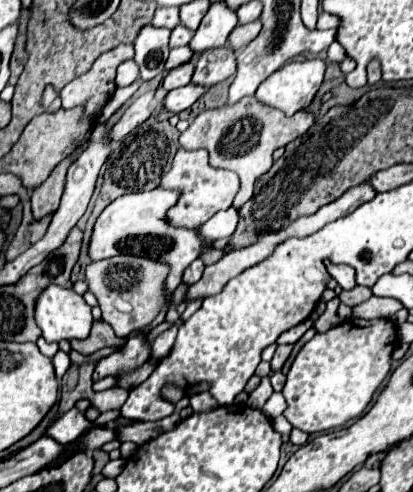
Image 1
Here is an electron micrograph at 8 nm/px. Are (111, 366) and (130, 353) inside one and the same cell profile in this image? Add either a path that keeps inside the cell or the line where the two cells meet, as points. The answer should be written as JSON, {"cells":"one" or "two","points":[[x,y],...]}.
{"cells":"one","points":[[121,362]]}

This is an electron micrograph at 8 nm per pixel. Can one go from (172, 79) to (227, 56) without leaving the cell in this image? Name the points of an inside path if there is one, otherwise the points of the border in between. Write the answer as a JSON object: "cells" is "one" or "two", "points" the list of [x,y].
{"cells":"two","points":[[190,83],[192,75],[195,71],[195,60]]}

